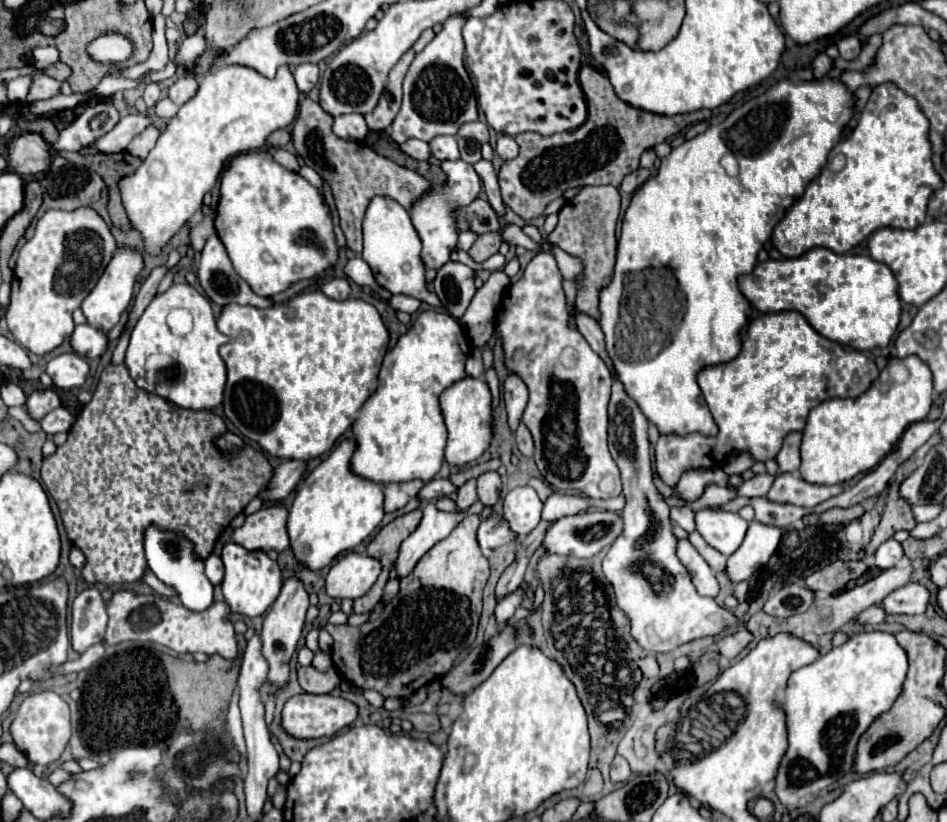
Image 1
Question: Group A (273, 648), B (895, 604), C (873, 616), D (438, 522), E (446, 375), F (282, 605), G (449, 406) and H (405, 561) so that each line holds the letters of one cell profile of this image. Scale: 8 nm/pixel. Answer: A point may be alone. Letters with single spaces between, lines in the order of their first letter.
A F
B
C
D H
E
G

